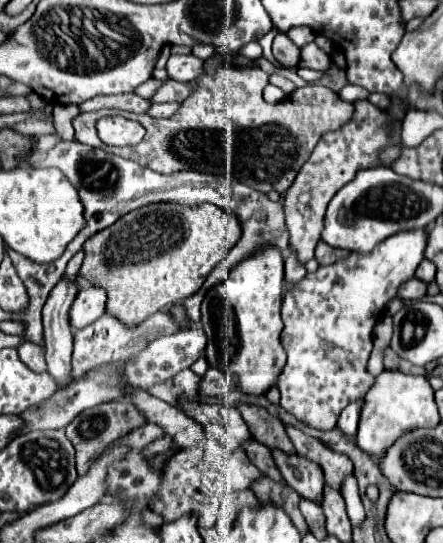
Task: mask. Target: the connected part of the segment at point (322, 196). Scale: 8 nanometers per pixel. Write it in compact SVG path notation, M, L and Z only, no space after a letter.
M354 101L354 117L342 125L336 131L324 133L324 137L318 141L316 149L312 151L310 159L300 169L294 185L286 191L286 227L290 231L290 247L296 251L300 263L308 263L314 257L316 243L320 241L322 225L324 225L324 213L330 199L352 181L352 177L360 169L376 167L378 163L378 151L390 141L384 133L384 111L374 107L370 101Z

